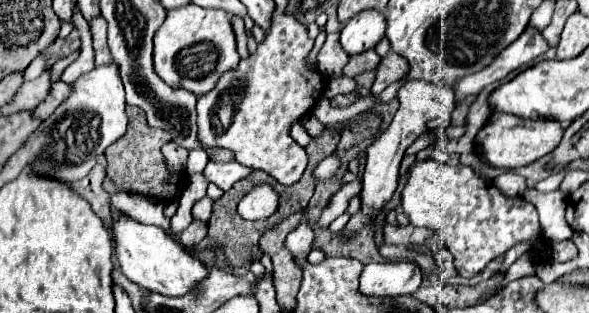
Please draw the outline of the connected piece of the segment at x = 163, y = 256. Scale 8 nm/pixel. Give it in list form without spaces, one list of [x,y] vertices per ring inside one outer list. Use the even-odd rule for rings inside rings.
[[[119,212],[115,218],[109,218],[107,226],[111,228],[111,236],[115,242],[117,266],[131,282],[161,294],[181,296],[181,292],[189,292],[195,282],[207,276],[207,268],[189,252],[185,252],[181,244],[163,228],[137,222],[123,212]]]

